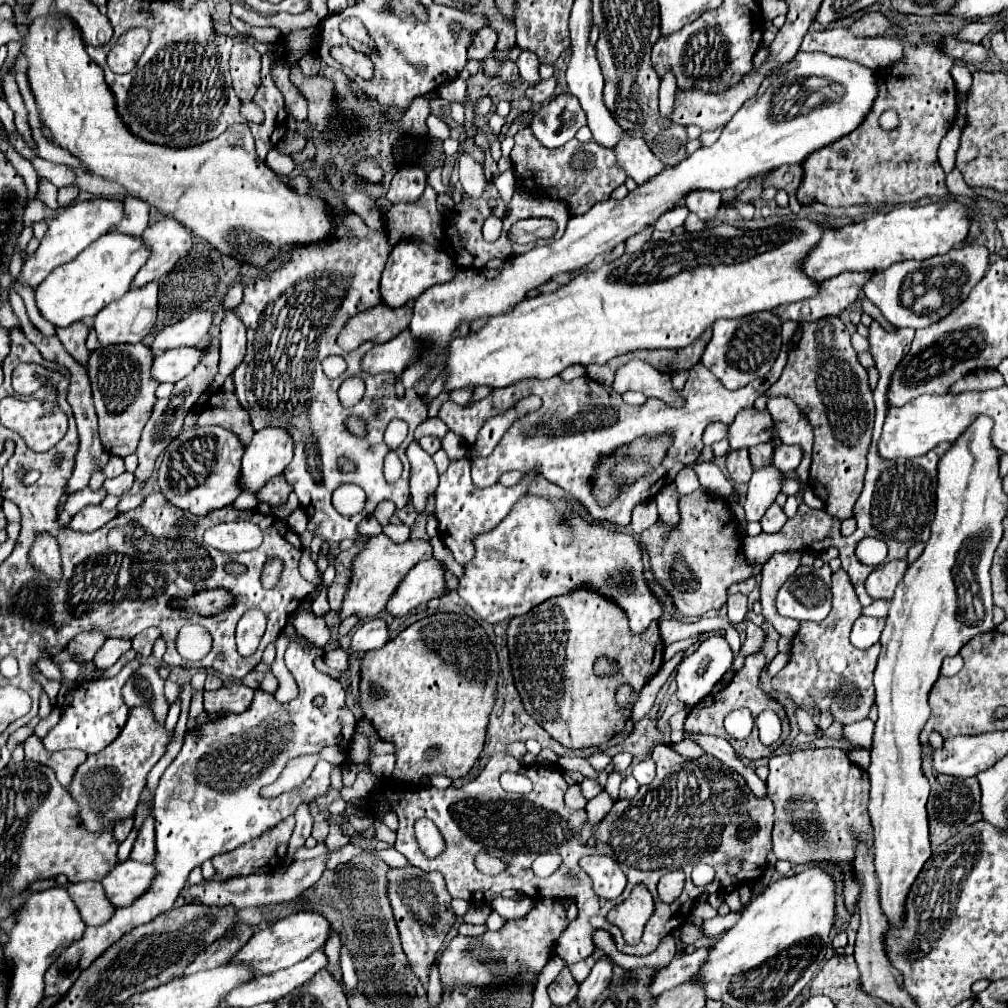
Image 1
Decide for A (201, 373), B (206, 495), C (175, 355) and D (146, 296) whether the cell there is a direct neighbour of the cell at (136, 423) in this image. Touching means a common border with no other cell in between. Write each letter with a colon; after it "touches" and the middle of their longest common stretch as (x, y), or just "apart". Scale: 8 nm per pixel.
A: touches (144, 425)
B: apart
C: touches (150, 371)
D: touches (121, 342)

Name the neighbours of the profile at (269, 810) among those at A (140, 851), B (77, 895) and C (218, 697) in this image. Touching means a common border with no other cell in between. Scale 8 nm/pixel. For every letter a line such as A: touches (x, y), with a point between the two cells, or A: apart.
A: touches (154, 838)
B: touches (105, 922)
C: touches (233, 712)

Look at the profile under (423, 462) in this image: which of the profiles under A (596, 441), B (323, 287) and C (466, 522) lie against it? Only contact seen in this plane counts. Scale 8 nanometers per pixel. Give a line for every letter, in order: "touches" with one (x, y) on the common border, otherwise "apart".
A: apart
B: touches (409, 469)
C: touches (436, 485)

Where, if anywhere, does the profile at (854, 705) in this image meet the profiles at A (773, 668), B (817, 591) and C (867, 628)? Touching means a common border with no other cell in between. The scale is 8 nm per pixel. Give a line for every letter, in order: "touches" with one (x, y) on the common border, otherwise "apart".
A: touches (783, 666)
B: touches (830, 604)
C: touches (850, 639)

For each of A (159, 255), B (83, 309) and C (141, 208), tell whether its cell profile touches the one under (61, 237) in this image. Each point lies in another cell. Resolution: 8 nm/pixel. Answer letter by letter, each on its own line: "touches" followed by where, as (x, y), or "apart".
A: apart
B: touches (76, 256)
C: touches (123, 214)

